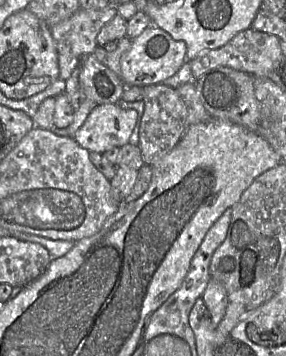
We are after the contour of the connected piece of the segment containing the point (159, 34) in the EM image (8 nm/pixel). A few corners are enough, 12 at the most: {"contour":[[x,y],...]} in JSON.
{"contour":[[151,24],[120,62],[126,87],[162,84],[186,44]]}

